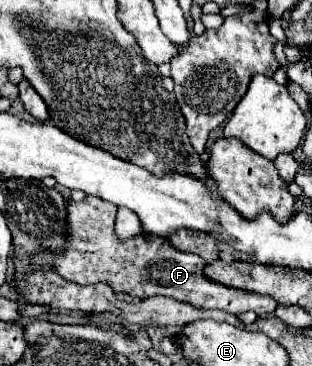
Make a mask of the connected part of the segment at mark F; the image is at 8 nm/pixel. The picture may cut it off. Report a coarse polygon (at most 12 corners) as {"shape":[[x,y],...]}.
{"shape":[[68,200],[70,244],[34,256],[76,284],[230,314],[278,302],[218,284],[170,240],[120,242],[116,206]]}

